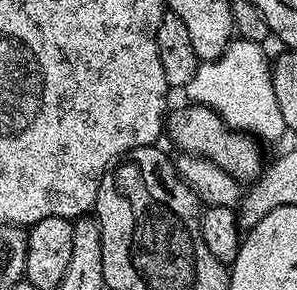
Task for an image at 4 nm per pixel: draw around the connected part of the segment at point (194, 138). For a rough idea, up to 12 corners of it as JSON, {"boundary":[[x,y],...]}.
{"boundary":[[209,106],[167,118],[178,151],[203,156],[242,184],[260,178],[258,139]]}

